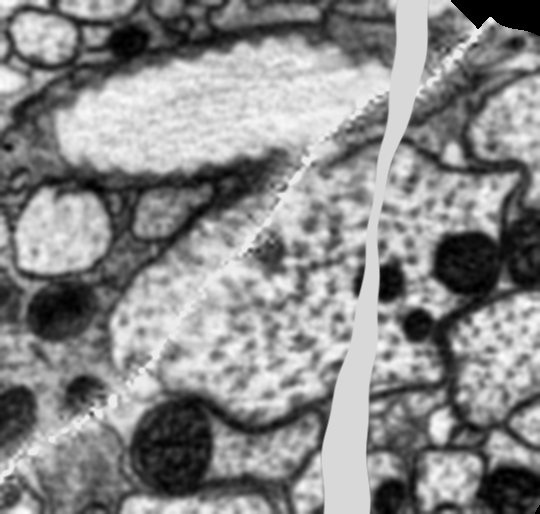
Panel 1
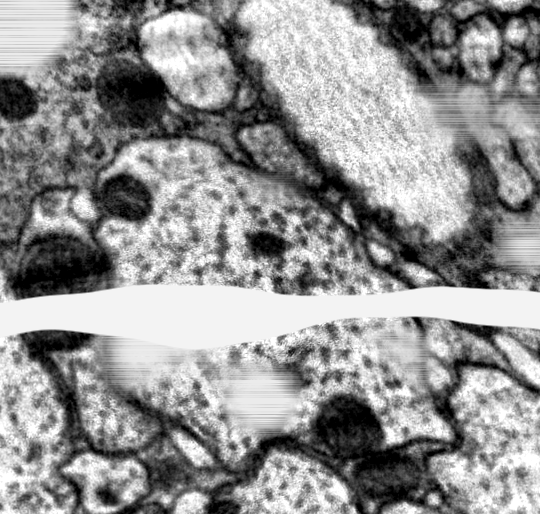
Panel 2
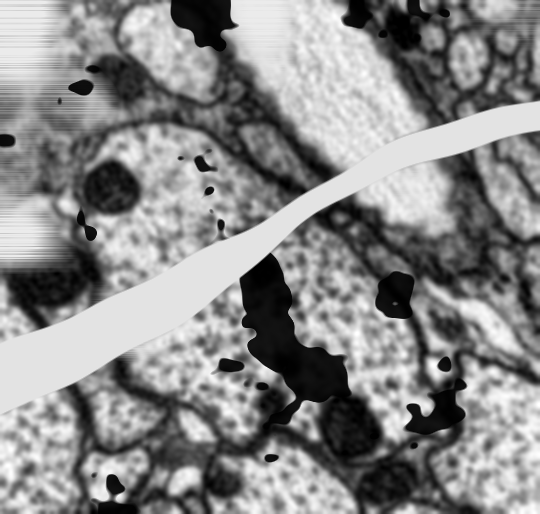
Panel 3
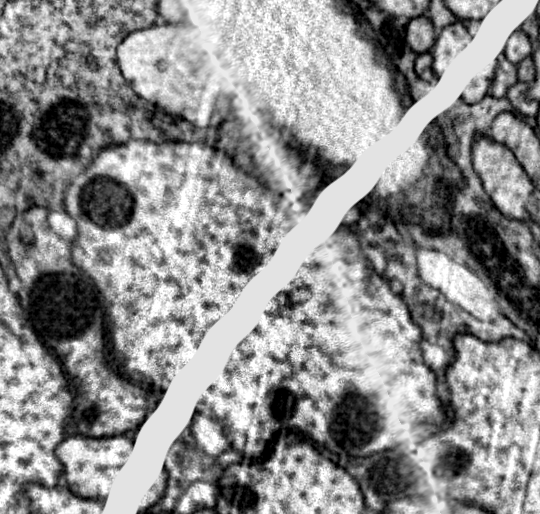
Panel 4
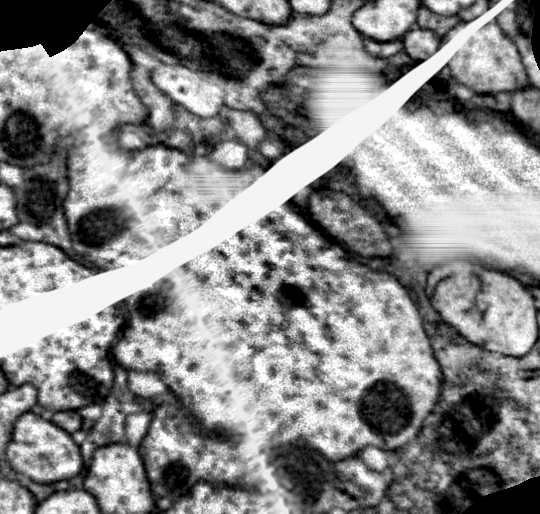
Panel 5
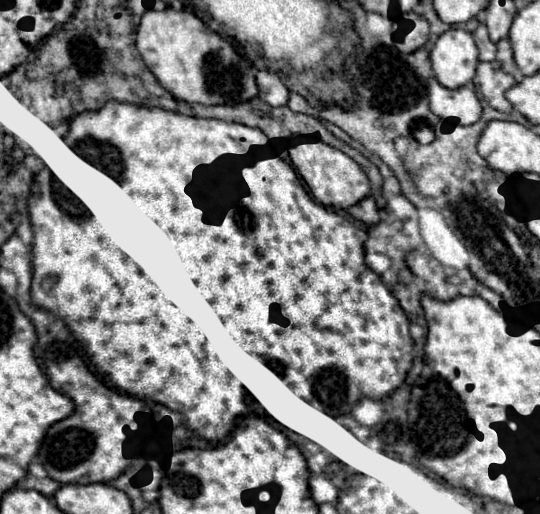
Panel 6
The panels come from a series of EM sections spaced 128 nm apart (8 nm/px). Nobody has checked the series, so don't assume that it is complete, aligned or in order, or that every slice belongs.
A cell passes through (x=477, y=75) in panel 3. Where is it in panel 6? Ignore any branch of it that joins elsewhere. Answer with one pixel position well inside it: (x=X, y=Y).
(x=455, y=57)

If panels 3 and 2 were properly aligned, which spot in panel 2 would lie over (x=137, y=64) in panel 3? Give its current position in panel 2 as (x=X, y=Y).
(x=149, y=75)

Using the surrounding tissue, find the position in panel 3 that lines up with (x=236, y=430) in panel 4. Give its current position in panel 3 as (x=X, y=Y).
(x=221, y=419)

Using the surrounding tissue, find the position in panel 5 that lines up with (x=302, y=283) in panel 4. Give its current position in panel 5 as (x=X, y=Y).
(x=265, y=264)

